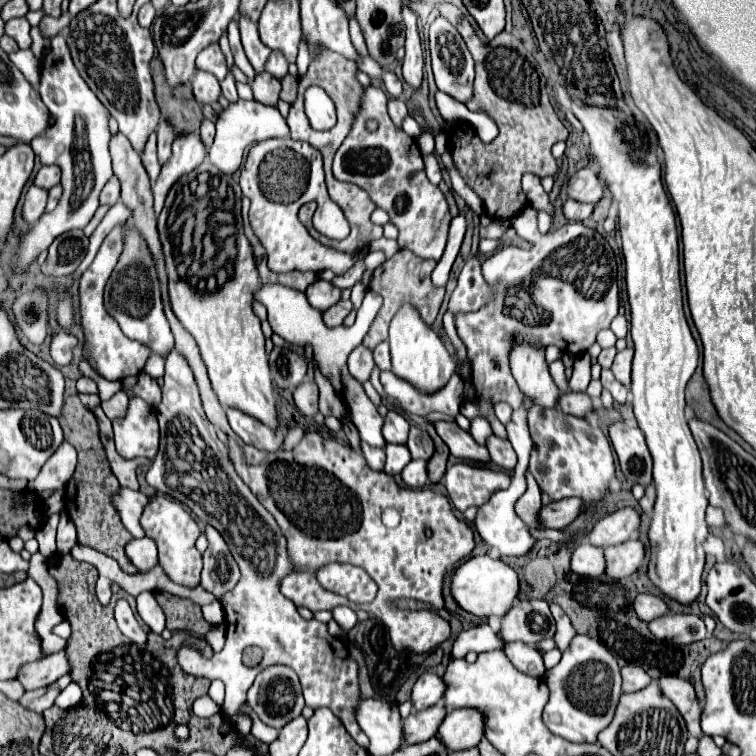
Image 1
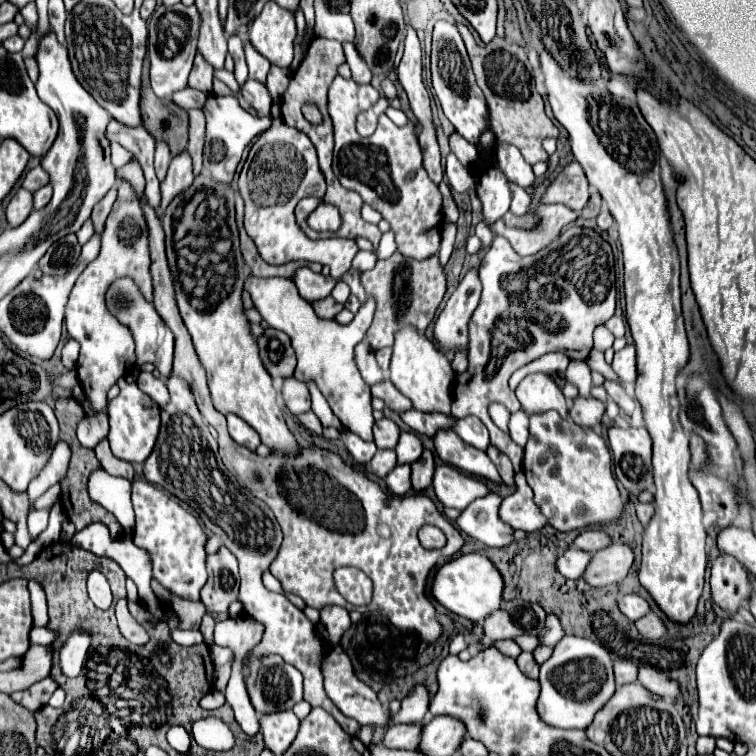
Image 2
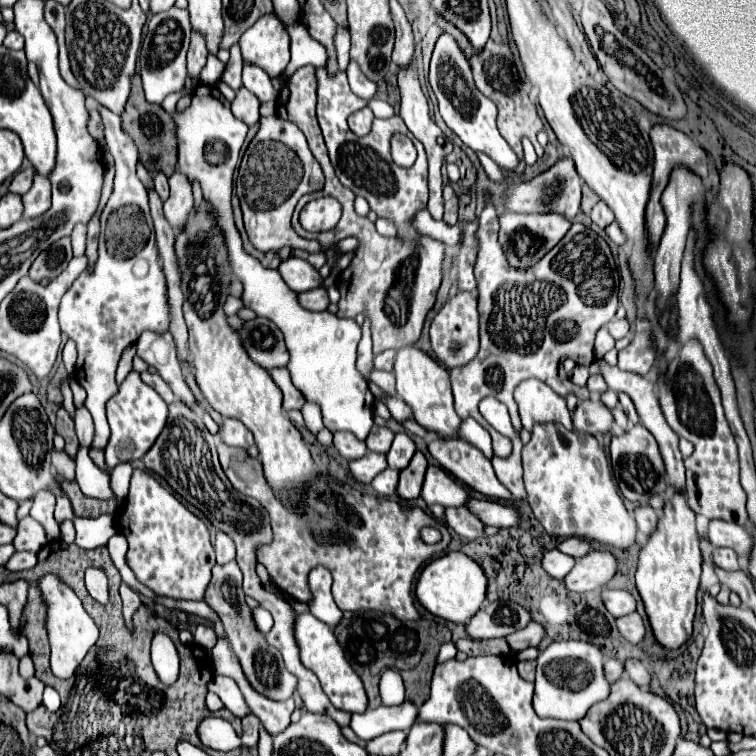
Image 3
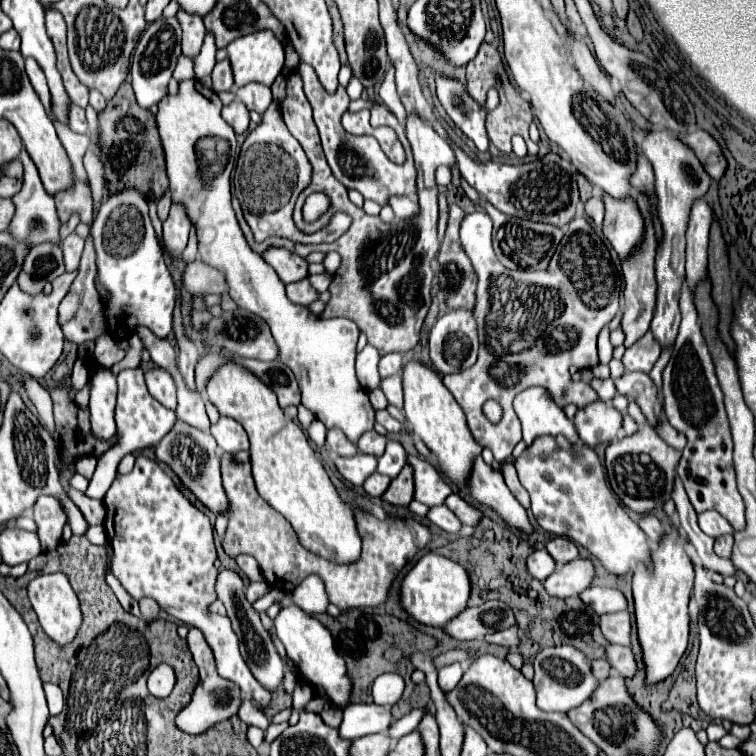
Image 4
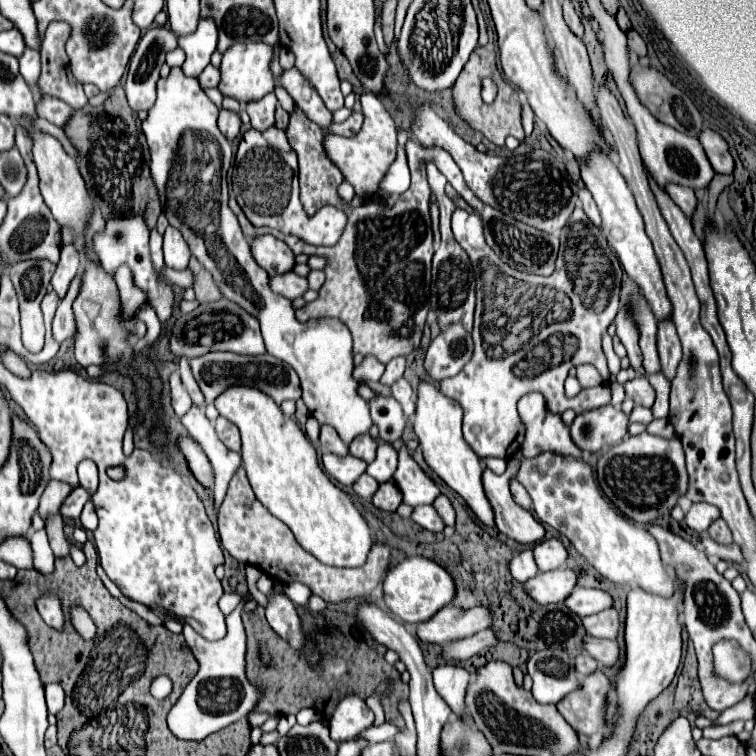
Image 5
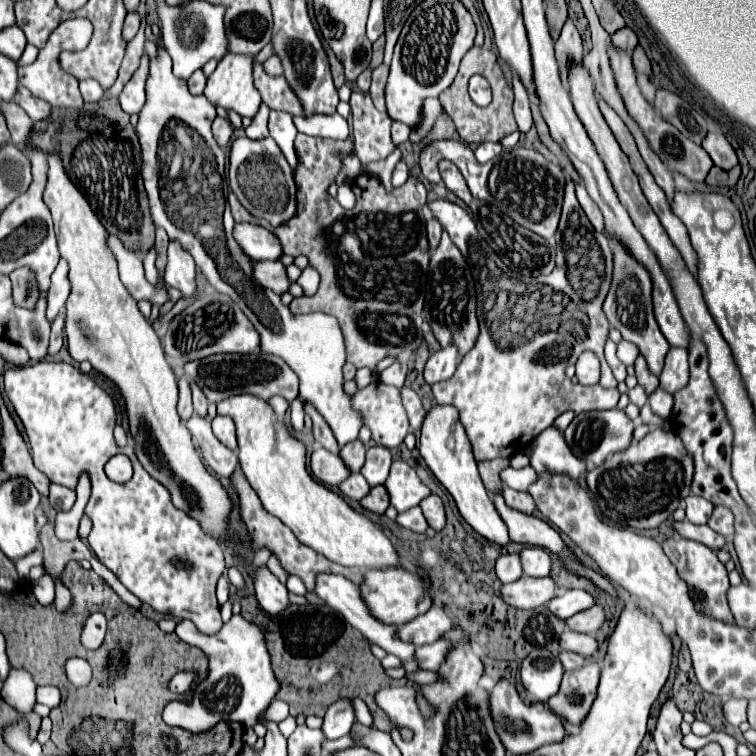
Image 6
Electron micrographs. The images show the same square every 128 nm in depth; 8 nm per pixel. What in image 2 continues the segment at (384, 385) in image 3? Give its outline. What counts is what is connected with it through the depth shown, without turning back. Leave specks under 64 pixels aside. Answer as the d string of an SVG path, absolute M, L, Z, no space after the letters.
M362 340L358 346L356 346L356 366L364 378L366 384L376 384L380 380L384 380L384 372L380 370L380 366L376 364L376 358L374 358L374 350L370 348L370 344L366 340Z

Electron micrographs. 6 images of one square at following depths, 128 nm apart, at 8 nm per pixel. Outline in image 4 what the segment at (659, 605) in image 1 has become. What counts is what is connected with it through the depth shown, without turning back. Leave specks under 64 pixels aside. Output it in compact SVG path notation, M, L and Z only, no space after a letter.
M592 586L592 588L586 588L580 594L580 598L590 608L594 608L594 612L598 612L598 614L612 614L612 612L628 610L626 596L616 588L596 588L596 586Z

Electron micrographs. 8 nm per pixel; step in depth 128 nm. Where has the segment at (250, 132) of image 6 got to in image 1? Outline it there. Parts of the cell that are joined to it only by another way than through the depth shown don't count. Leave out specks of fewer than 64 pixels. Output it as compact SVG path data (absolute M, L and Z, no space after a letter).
M244 12L238 14L238 24L240 24L240 34L242 34L244 52L246 52L248 60L250 60L250 64L254 66L254 70L256 70L256 72L262 72L262 70L264 70L264 62L266 62L268 56L270 56L270 50L268 50L268 46L260 40L256 22L252 22Z

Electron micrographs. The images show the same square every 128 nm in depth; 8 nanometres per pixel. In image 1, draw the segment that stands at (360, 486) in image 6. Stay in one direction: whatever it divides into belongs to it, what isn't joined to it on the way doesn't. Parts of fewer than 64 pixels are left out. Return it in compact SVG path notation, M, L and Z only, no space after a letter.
M412 460L408 464L408 468L404 468L404 472L400 474L404 484L408 484L410 488L424 488L428 486L428 462L424 460Z

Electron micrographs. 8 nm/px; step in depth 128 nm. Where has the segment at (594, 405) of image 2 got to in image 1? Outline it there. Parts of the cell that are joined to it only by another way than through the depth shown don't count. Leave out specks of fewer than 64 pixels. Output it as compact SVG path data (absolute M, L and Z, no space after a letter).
M566 392L558 398L558 408L562 408L566 414L574 416L586 416L586 412L592 410L592 400L584 392Z

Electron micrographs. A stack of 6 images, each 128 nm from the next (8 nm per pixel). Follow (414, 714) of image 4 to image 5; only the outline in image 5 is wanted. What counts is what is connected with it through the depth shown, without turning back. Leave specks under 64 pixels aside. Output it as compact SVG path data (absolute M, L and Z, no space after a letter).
M382 724L382 726L372 726L368 728L368 732L364 732L364 736L358 736L358 738L364 738L368 740L370 744L376 744L376 742L386 742L386 740L392 740L400 730L394 726L394 724Z

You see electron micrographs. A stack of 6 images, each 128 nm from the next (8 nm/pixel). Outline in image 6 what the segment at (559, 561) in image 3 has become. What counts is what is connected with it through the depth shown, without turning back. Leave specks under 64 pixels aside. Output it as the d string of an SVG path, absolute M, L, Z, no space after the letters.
M504 554L504 556L500 556L498 562L496 562L496 574L504 584L518 580L524 574L522 564L520 564L520 554Z

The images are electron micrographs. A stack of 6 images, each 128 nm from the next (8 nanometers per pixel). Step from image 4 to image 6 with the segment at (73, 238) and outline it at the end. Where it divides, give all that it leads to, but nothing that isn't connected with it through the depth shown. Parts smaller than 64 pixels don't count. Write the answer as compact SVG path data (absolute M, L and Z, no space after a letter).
M62 258L52 274L52 284L48 290L48 310L46 316L52 322L58 312L64 308L66 300L70 296L70 278L68 278L68 262Z

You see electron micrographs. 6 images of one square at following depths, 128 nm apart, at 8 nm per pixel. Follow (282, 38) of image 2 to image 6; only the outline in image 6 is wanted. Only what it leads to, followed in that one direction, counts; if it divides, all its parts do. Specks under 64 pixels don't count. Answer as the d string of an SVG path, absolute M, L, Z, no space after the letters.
M226 54L208 78L204 96L214 106L222 106L224 110L234 110L240 116L252 118L262 102L260 92L254 86L252 68L252 54Z

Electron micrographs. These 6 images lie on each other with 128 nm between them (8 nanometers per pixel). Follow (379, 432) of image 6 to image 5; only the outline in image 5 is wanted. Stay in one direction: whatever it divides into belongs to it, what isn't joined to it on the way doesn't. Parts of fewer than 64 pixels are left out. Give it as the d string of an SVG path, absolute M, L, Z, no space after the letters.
M382 394L376 400L370 400L370 414L374 424L380 428L380 438L386 442L396 442L402 436L405 419L400 404L390 396L384 398Z

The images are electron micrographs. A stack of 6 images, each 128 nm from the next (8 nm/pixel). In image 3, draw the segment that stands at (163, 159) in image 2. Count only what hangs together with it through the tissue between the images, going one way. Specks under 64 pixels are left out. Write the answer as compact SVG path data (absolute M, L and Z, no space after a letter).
M156 172L156 174L152 174L152 178L154 178L156 192L160 194L162 200L166 200L168 198L168 180L166 180L166 174L164 172Z

